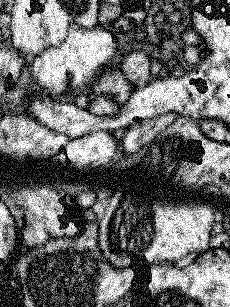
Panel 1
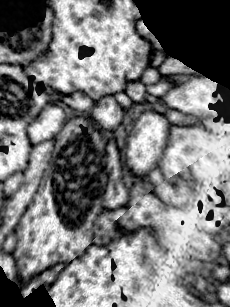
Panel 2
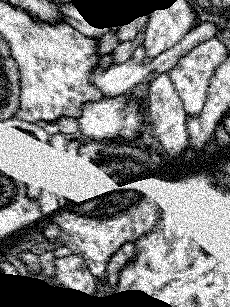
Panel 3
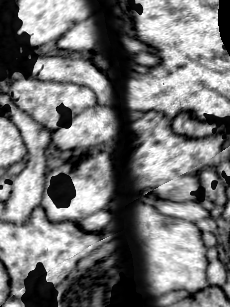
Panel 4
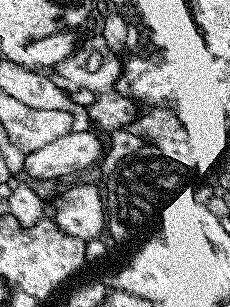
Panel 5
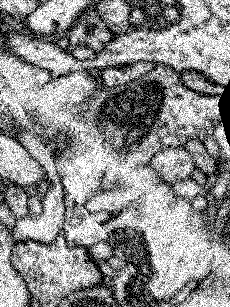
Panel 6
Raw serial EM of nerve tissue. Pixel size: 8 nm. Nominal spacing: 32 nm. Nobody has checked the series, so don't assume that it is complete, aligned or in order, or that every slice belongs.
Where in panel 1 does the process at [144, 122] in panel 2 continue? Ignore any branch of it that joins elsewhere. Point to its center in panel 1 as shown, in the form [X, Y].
[80, 156]

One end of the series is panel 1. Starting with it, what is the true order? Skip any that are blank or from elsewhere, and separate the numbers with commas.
1, 6, 4, 3, 5, 2

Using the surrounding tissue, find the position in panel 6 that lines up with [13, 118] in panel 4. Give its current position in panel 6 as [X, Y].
[13, 134]

